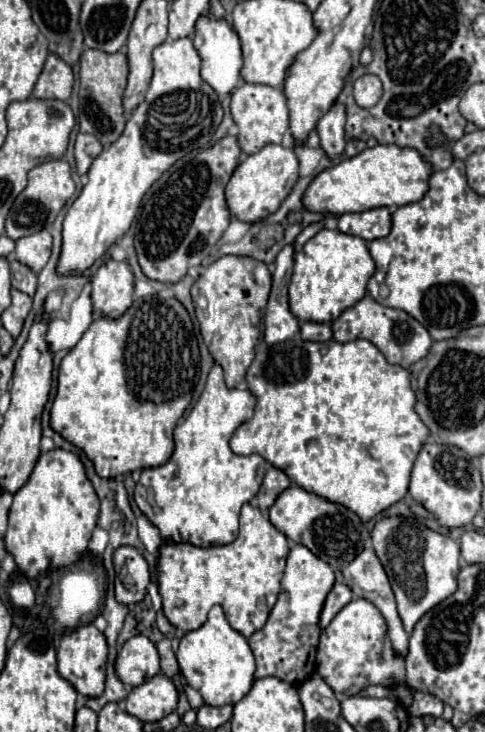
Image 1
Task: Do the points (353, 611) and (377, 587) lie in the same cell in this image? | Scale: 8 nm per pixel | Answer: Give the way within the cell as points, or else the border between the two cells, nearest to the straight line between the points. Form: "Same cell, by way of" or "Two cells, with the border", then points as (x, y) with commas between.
Two cells, with the border (354, 598), (367, 599), (367, 601), (370, 601), (379, 609), (381, 615), (385, 618), (394, 654), (404, 658)

